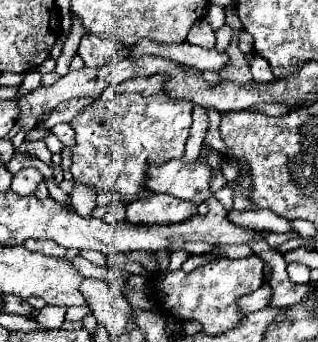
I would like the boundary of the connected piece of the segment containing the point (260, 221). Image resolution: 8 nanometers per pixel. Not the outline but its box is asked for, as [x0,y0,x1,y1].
[229,209,295,233]

